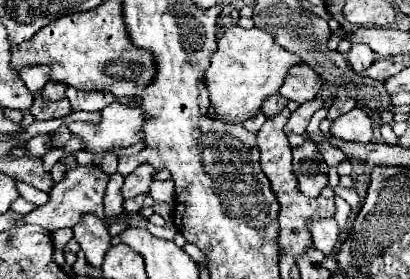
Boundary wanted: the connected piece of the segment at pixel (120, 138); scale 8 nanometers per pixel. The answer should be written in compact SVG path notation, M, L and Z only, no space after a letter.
M112 102L102 110L100 124L72 122L70 132L78 134L88 152L106 152L116 146L144 142L144 114L140 106Z

